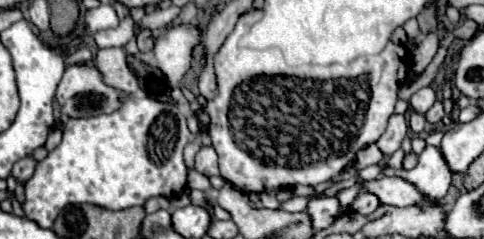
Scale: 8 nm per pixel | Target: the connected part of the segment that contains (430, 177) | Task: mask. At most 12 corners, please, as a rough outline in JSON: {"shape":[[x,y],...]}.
{"shape":[[426,146],[412,170],[386,168],[428,200],[442,200],[452,172],[436,146]]}

